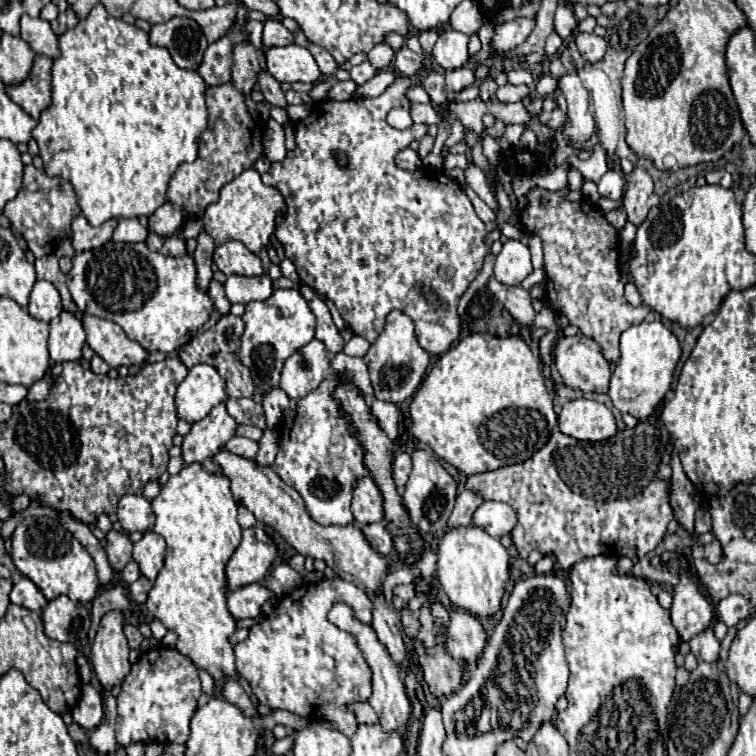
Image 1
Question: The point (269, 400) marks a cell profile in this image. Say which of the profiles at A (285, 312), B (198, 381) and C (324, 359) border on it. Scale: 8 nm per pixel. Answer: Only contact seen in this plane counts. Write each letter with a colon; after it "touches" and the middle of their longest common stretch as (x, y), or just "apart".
A: touches (269, 388)
B: apart
C: touches (284, 392)

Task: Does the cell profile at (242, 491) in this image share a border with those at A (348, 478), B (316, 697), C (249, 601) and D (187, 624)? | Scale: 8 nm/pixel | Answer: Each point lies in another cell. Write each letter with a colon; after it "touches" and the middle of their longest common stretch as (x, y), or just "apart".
A: touches (305, 502)
B: touches (356, 586)
C: apart
D: touches (230, 488)

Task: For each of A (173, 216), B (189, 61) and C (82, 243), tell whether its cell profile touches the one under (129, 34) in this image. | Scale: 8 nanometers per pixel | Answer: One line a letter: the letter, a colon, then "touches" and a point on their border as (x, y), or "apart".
A: touches (156, 209)
B: touches (170, 54)
C: touches (98, 225)

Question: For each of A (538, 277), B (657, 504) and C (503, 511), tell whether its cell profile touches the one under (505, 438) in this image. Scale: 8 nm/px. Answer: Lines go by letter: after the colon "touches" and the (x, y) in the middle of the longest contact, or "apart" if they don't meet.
A: apart
B: touches (514, 463)
C: apart

